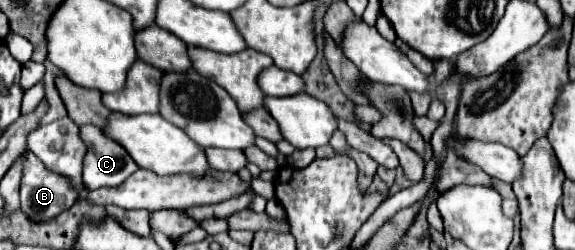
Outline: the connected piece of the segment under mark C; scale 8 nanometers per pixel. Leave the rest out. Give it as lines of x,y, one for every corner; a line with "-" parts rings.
94,125
80,127
82,139
88,145
88,153
84,159
84,185
86,189
100,189
100,187
114,187
132,175
138,165
126,153
122,145
108,139
102,129

